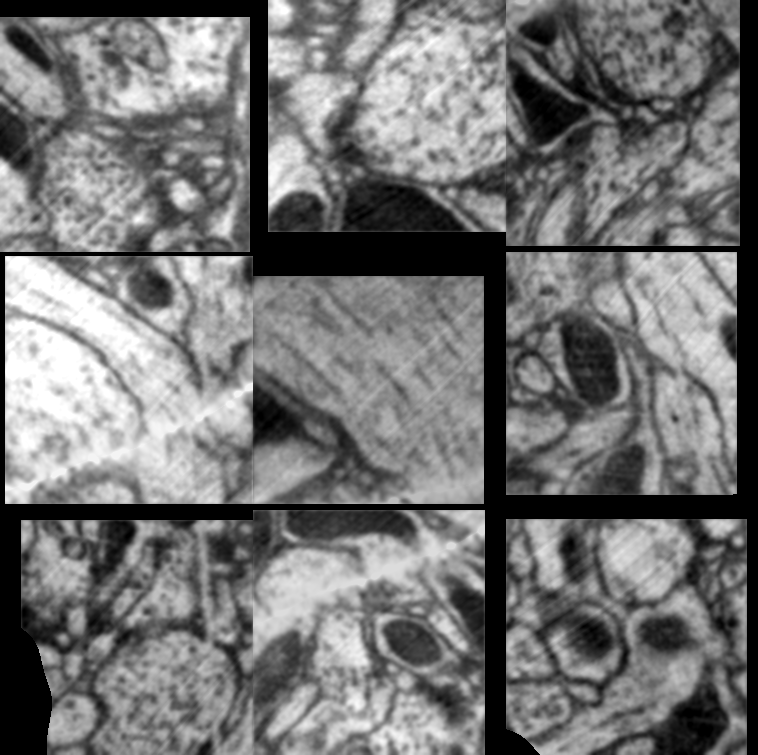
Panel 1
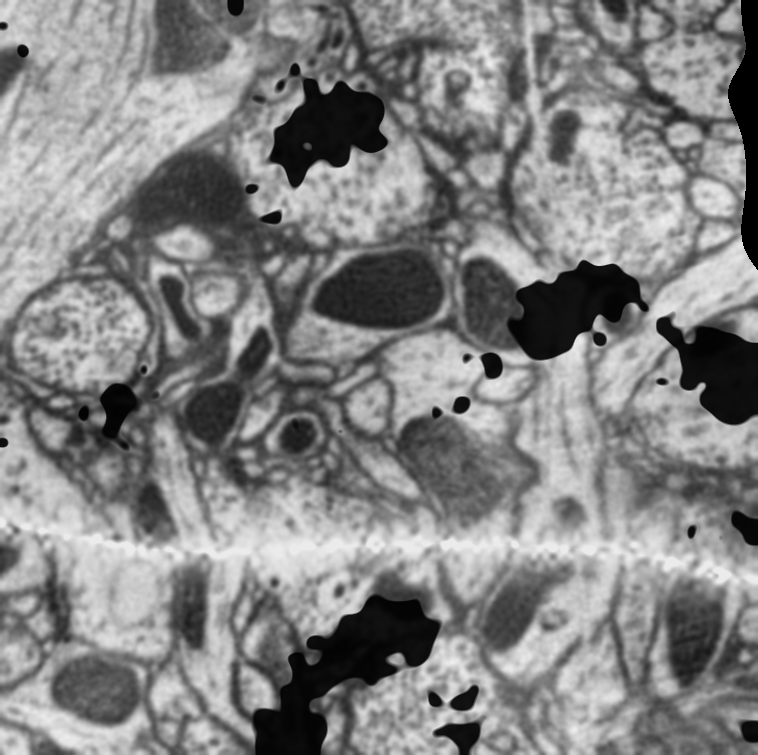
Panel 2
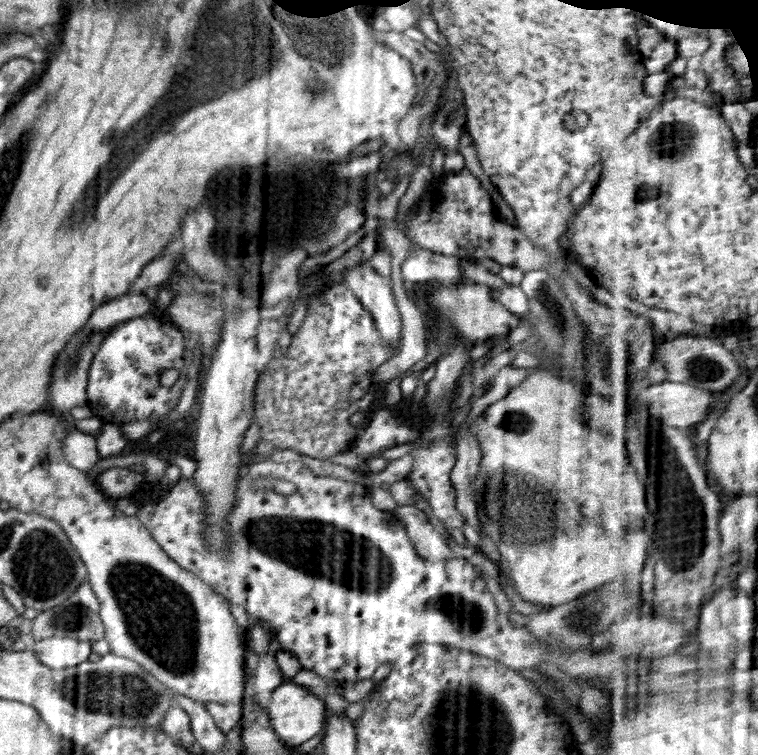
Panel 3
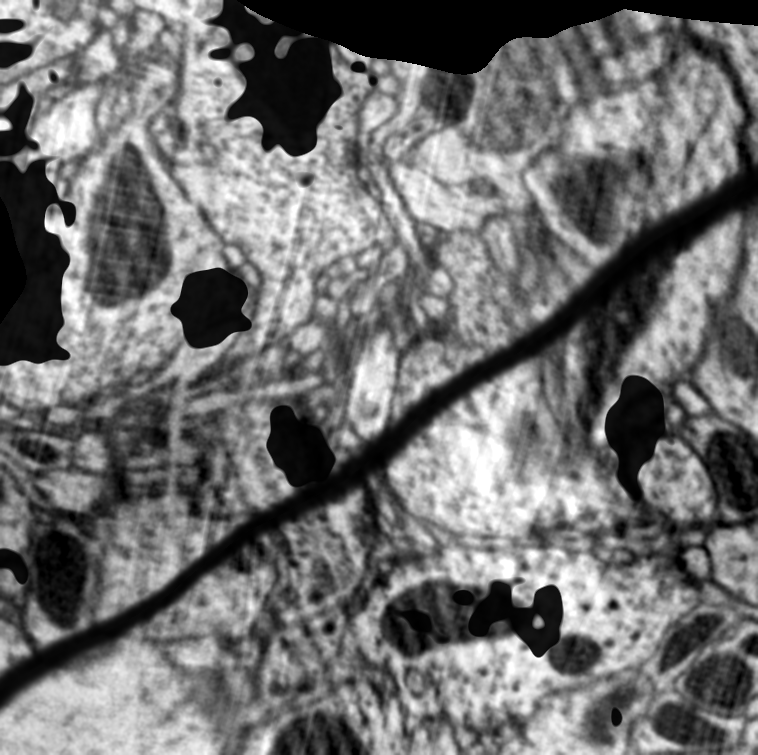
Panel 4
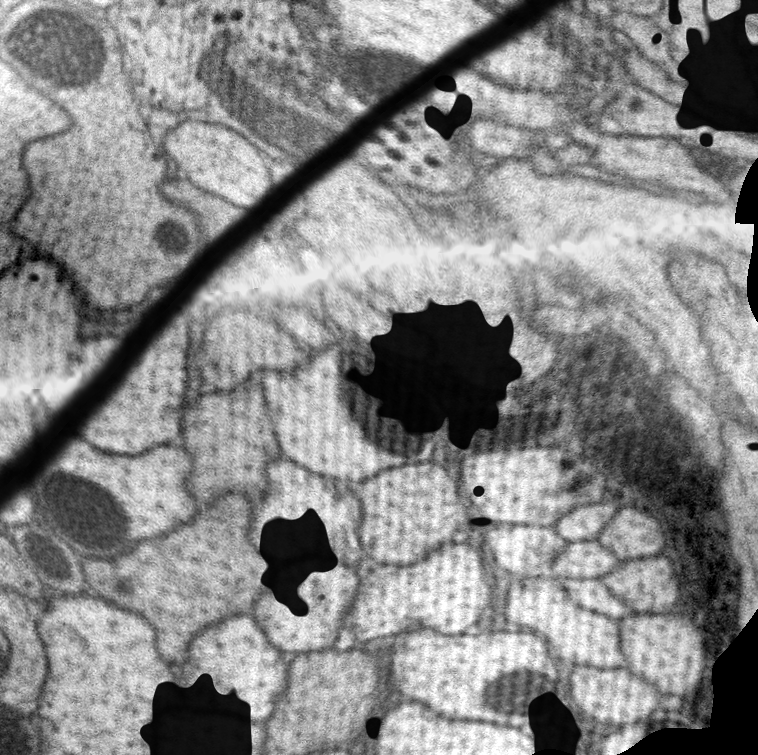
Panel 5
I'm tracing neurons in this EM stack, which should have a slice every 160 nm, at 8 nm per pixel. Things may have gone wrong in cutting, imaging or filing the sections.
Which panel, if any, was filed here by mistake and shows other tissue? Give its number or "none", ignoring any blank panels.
5

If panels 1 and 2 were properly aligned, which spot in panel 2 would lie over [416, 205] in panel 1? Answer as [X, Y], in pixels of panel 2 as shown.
[368, 271]

